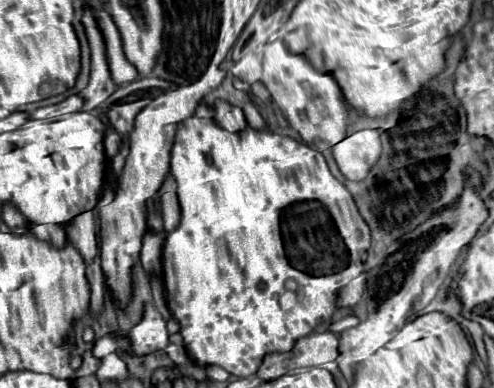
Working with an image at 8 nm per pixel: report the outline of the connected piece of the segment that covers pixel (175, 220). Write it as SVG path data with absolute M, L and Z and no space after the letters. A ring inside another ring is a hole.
M175 192L161 194L161 212L165 222L165 232L173 232L179 224L179 200Z

